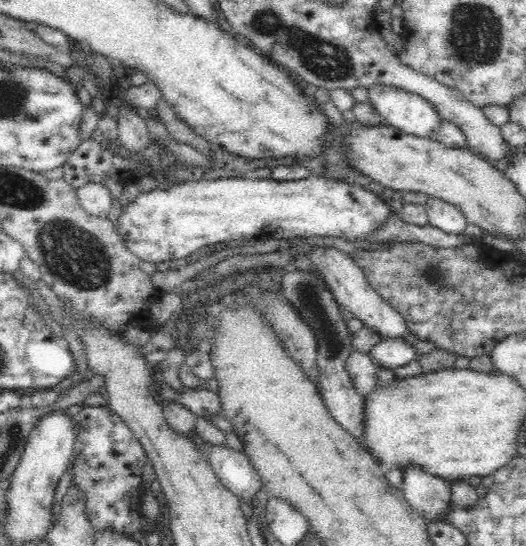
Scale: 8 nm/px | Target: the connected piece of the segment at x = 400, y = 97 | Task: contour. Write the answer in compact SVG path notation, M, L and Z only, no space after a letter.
M383 84L368 87L368 100L374 105L385 125L403 133L431 139L442 117L424 97Z

